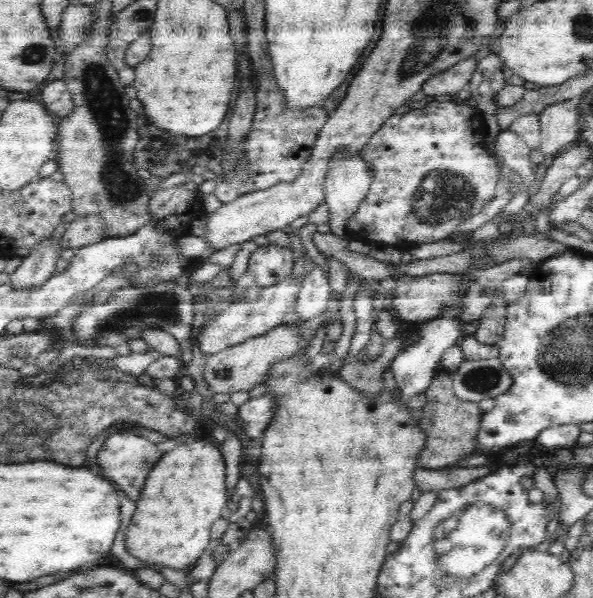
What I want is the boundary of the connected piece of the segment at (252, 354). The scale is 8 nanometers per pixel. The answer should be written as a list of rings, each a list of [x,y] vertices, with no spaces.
[[[327,310],[318,314],[318,316],[314,316],[314,318],[310,318],[310,320],[304,320],[302,330],[298,332],[293,331],[292,327],[283,323],[272,328],[270,332],[262,334],[262,336],[250,338],[240,344],[230,346],[224,351],[210,355],[203,370],[203,377],[208,383],[209,389],[218,394],[231,394],[239,390],[250,391],[254,386],[260,384],[260,381],[264,380],[269,365],[273,361],[281,361],[282,358],[288,358],[294,352],[297,345],[301,344],[301,337],[302,340],[309,343],[319,327],[327,327],[326,317]]]

